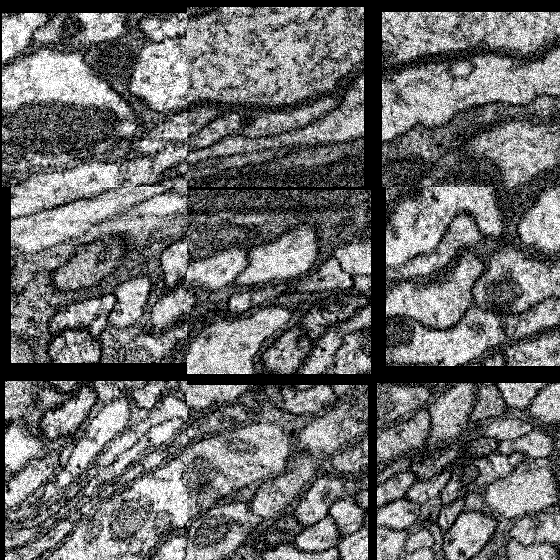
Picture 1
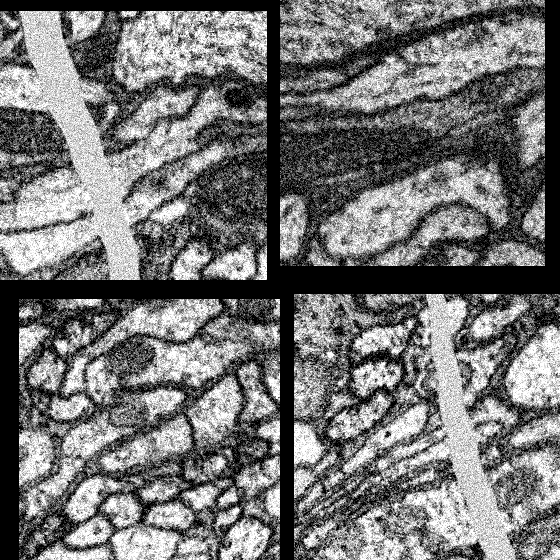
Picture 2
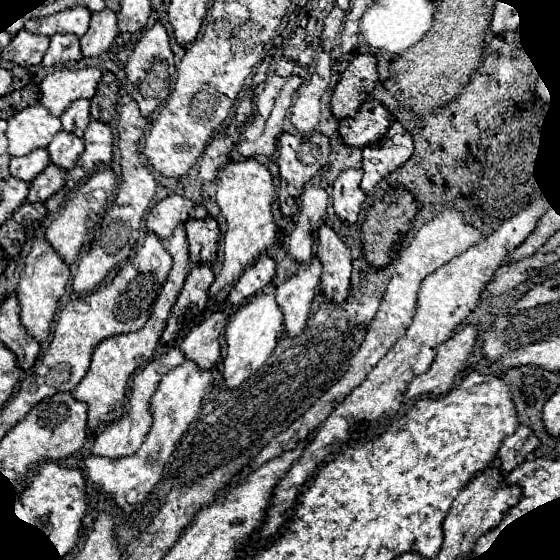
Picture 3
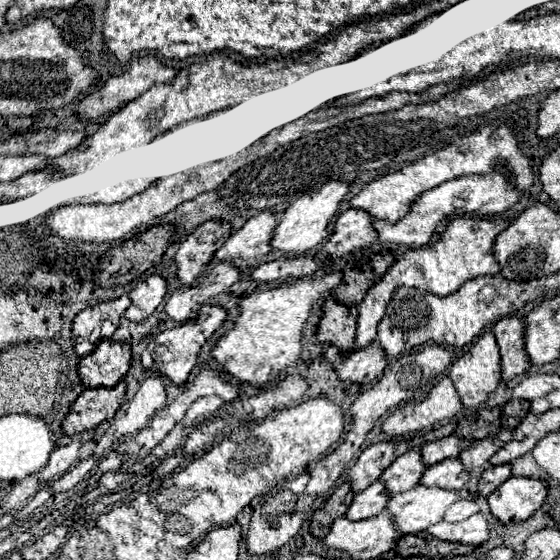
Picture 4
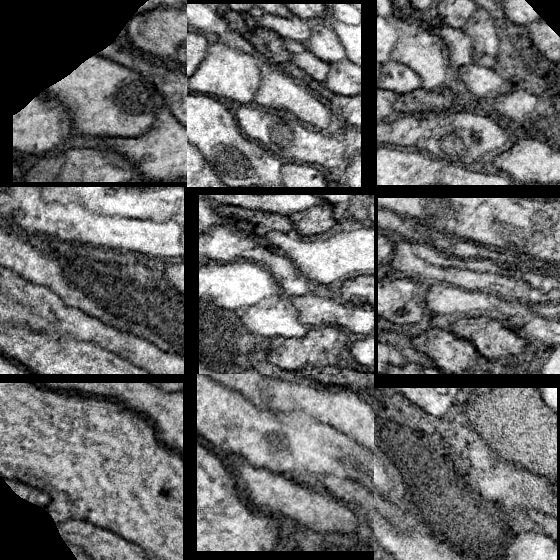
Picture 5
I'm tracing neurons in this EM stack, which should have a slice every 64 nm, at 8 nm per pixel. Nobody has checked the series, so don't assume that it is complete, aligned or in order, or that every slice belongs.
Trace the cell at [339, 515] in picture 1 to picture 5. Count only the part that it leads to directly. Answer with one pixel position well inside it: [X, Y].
[345, 77]

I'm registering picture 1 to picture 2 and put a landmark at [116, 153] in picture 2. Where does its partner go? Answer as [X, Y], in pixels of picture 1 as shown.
[111, 166]

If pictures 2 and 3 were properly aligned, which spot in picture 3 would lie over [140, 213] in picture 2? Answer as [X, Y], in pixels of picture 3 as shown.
[404, 280]

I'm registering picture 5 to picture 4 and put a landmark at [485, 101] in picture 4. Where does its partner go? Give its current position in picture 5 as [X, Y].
[10, 244]

